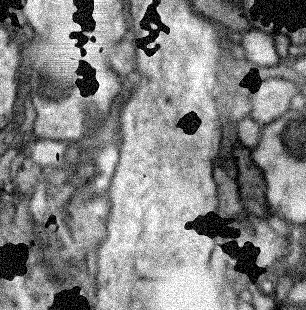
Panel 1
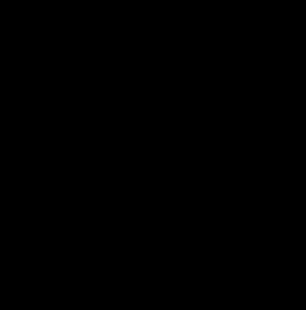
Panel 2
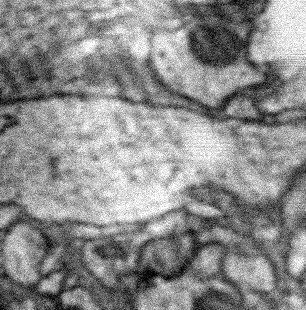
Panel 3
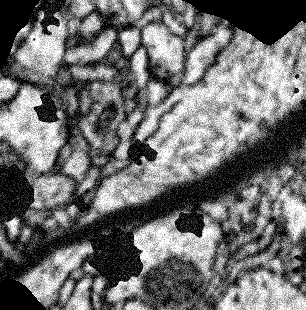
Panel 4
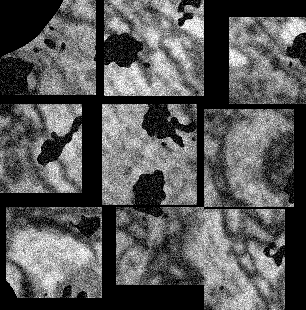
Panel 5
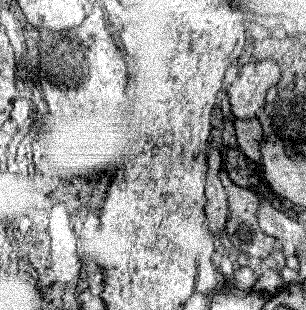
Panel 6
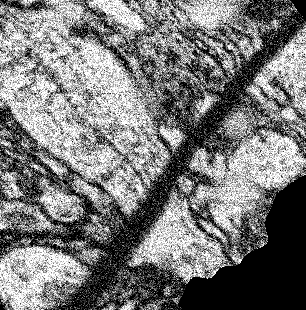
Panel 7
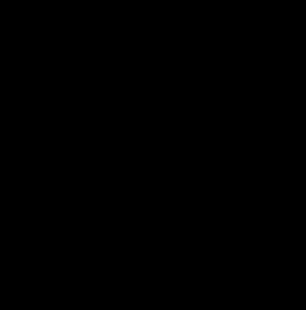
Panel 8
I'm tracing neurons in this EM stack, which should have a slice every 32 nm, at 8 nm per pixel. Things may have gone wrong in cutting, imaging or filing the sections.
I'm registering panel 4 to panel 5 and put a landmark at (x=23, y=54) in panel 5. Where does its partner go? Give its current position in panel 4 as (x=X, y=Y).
(x=218, y=62)

